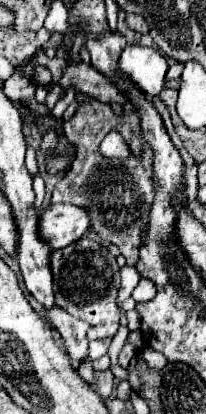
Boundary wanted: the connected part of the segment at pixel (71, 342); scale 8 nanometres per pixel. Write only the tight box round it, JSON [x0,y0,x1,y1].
[45,308,87,368]

